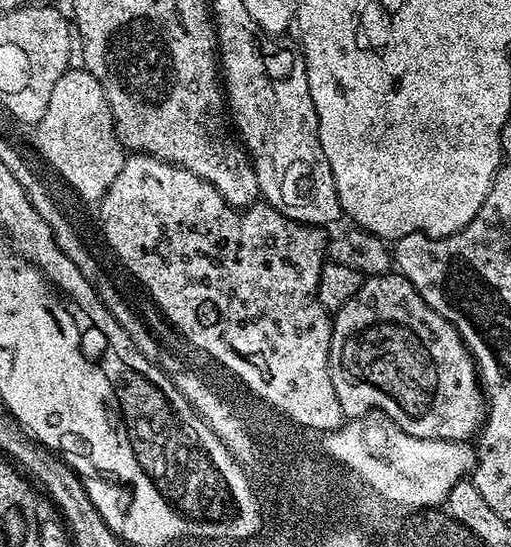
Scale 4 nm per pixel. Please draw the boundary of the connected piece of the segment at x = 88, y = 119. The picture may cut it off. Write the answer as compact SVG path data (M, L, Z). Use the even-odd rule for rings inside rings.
M71 67L56 79L52 99L48 99L48 111L44 111L33 133L42 152L41 160L46 160L86 203L101 202L127 159L114 129L114 116L108 107L108 99L98 80L85 67Z

